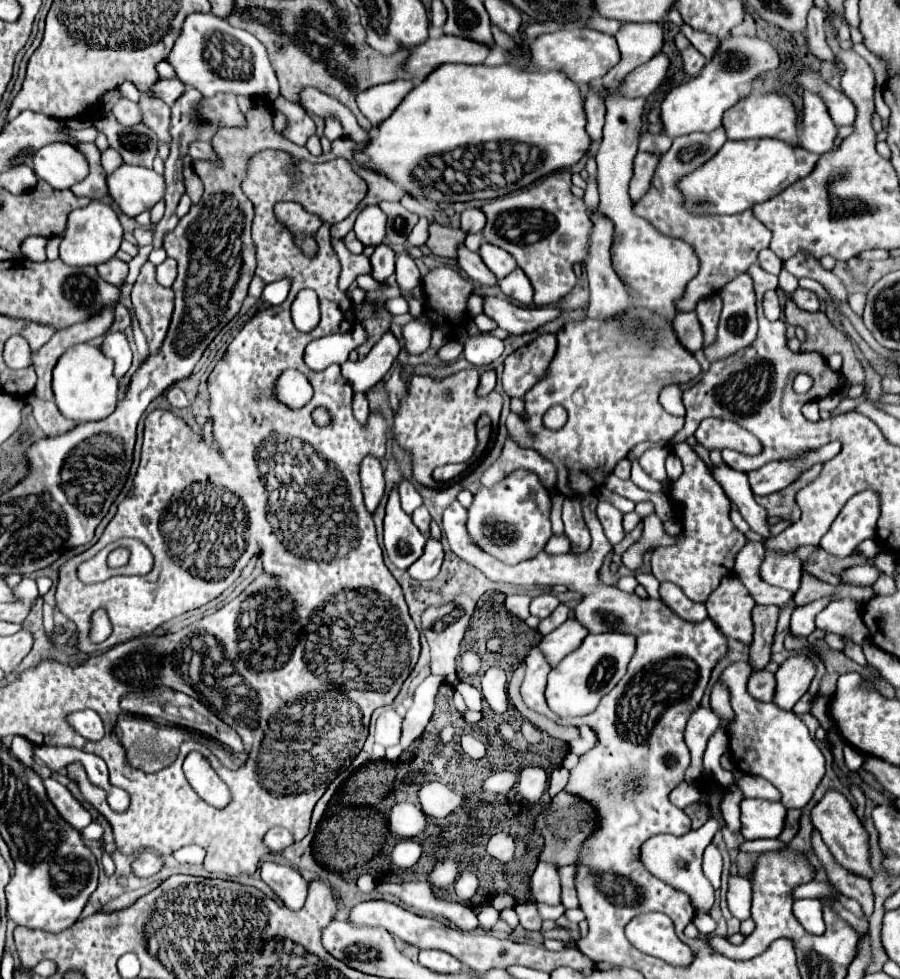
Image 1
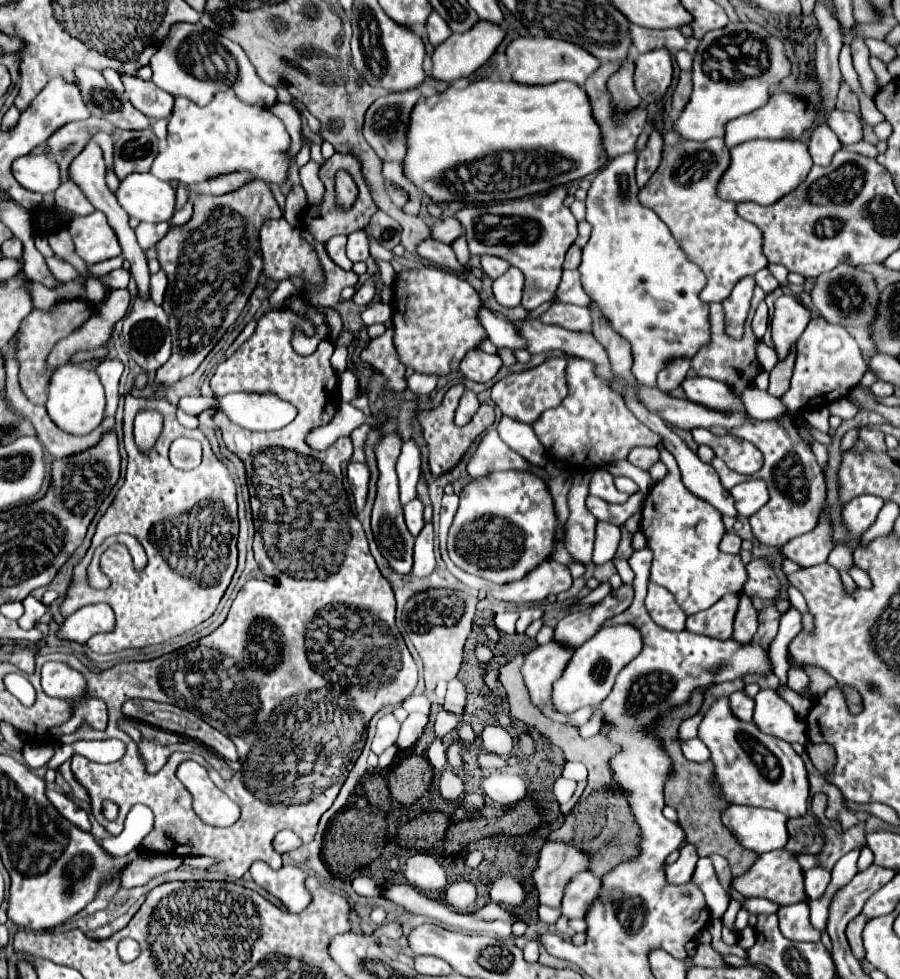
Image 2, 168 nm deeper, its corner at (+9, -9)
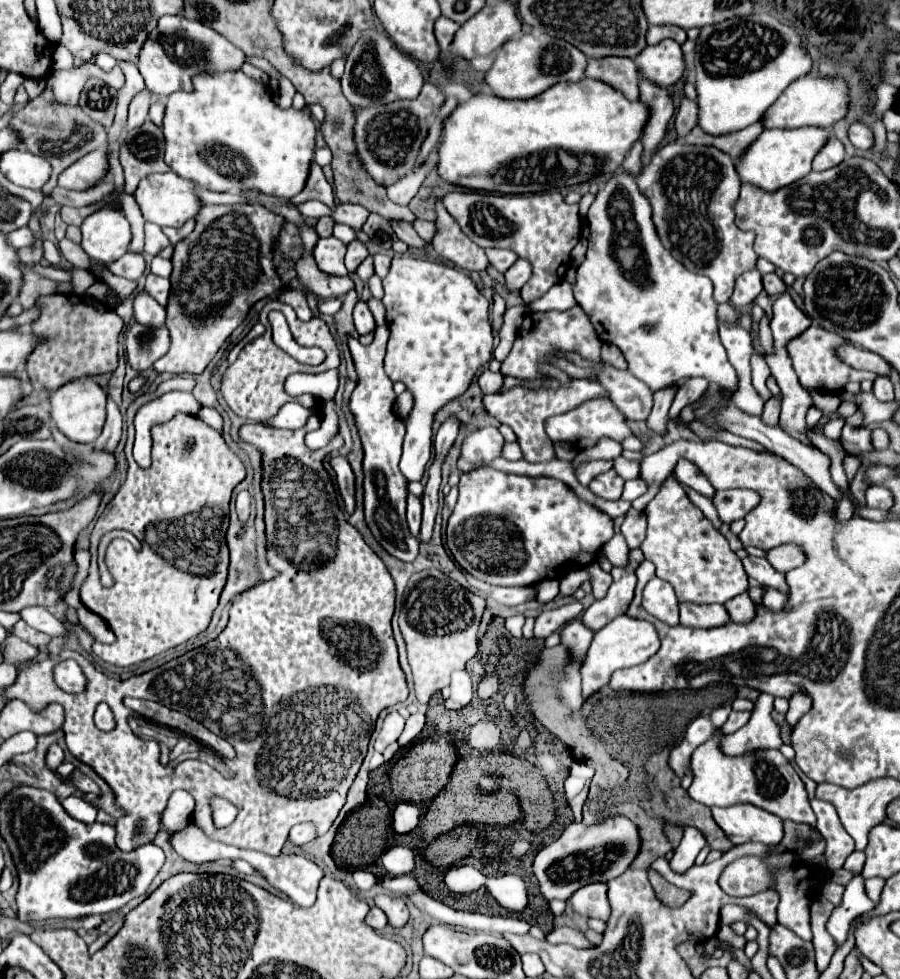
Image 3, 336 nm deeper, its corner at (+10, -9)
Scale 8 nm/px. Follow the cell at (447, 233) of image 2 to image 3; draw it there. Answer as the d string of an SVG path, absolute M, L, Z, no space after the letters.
M415 220L415 222L413 222L413 228L415 228L417 234L419 234L423 240L427 240L427 242L431 242L433 236L435 236L435 232L437 232L435 222L427 222L427 220Z

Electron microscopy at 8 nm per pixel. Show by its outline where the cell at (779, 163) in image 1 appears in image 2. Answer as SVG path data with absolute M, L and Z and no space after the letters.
M748 140L730 150L732 162L718 184L718 196L734 202L758 202L772 204L792 192L810 172L812 158L808 144L802 140Z

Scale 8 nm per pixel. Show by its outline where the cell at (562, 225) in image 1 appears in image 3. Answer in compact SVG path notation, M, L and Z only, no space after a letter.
M557 190L523 196L451 192L443 198L443 206L455 218L465 236L481 248L505 248L531 262L533 276L521 288L525 304L541 298L553 284L563 280L563 274L569 268L569 252L579 240L581 218L577 204L565 204Z

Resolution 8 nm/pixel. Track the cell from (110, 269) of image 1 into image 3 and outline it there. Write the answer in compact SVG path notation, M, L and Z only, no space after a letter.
M127 252L125 256L121 256L119 260L115 260L111 264L111 272L115 272L115 276L123 276L127 280L139 280L143 270L145 270L143 256L131 254L131 252Z

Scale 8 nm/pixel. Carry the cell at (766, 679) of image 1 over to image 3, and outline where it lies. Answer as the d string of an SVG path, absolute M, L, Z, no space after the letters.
M733 710L733 712L729 714L729 720L721 726L721 730L727 732L727 734L731 734L731 732L739 730L741 726L745 726L747 720L749 720L749 712L735 712L735 710Z

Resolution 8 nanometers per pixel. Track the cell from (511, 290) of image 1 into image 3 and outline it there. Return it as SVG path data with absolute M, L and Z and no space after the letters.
M517 260L505 272L505 286L509 292L519 292L529 278L531 278L531 264L527 260Z

